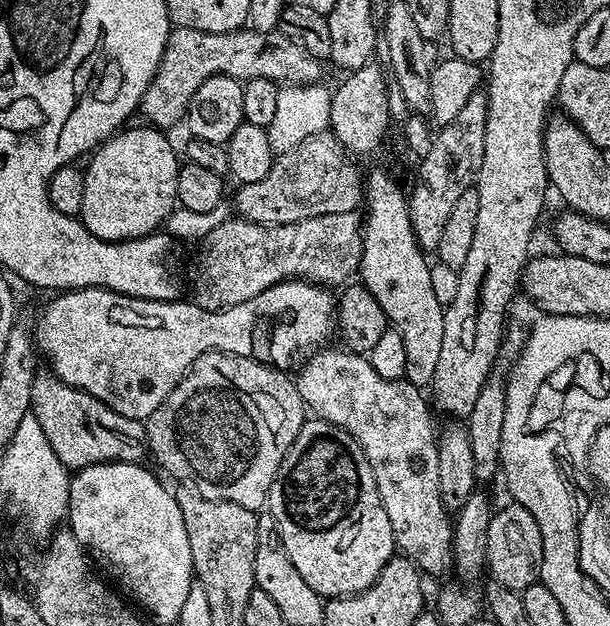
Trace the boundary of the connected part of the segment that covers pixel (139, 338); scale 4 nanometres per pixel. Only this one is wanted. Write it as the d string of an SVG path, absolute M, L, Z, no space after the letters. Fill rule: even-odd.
M285 279L252 297L252 301L225 307L222 311L209 311L193 301L165 303L137 299L105 291L103 287L58 293L51 299L54 300L43 309L38 324L35 322L32 327L33 342L41 354L42 351L46 354L49 370L69 387L104 401L108 409L143 421L161 405L168 393L172 393L172 389L176 389L190 366L204 353L223 351L279 369L290 369L299 362L297 359L301 355L317 352L325 344L322 342L336 331L335 296L327 288L304 279Z

